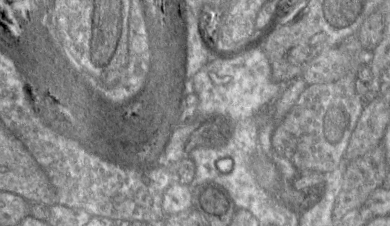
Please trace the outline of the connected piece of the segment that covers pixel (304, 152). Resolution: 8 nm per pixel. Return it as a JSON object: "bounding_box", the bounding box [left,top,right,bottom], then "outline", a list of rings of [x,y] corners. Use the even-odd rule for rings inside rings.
{"bounding_box":[271,33,372,173],"outline":[[[358,33],[345,38],[338,48],[350,55],[350,70],[335,82],[308,85],[271,136],[273,150],[288,159],[297,170],[327,173],[336,169],[365,105],[356,92],[355,84],[359,69],[365,63],[371,63],[372,53],[362,47]]]}

